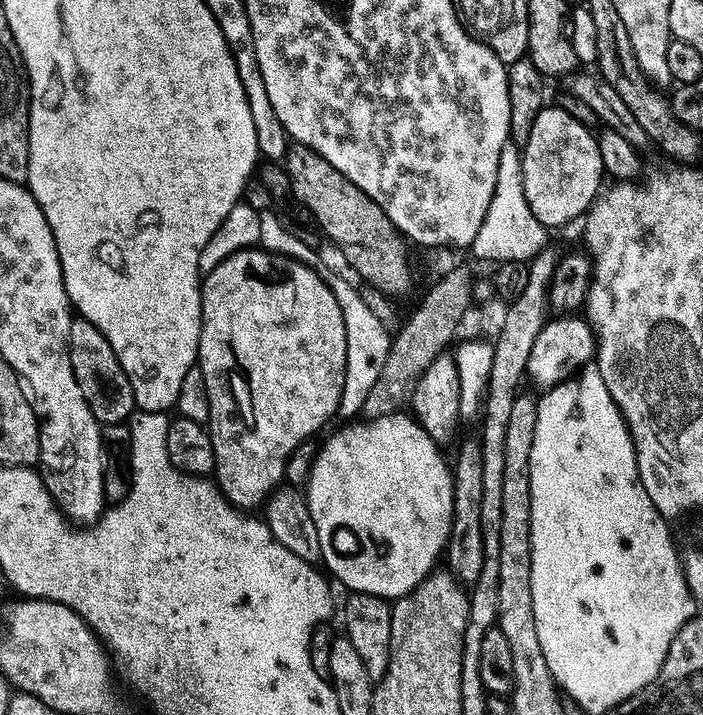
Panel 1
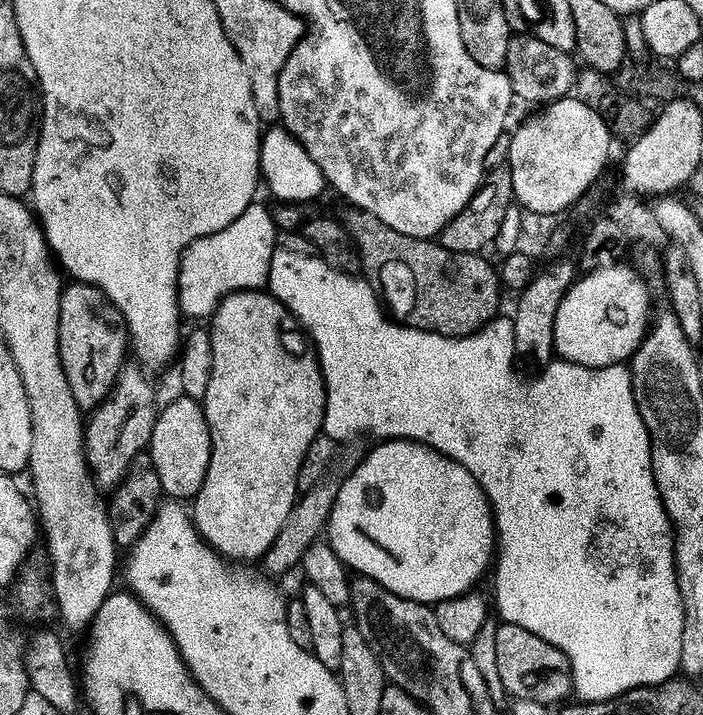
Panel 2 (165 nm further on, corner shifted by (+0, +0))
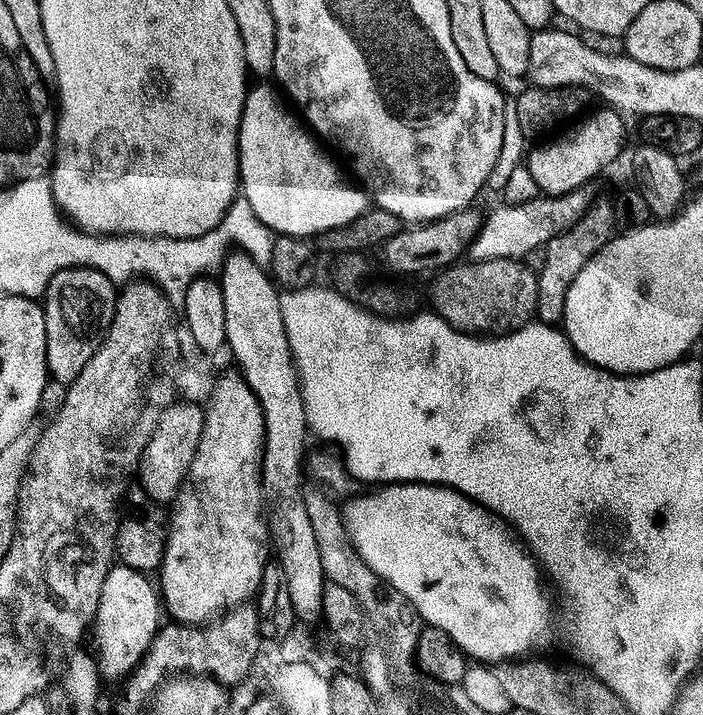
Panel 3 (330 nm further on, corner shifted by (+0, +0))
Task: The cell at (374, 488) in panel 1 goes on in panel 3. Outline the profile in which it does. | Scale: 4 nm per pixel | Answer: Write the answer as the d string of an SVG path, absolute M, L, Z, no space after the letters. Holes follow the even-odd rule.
M394 484L381 487L373 492L376 493L361 506L356 521L351 521L352 541L361 558L369 564L370 570L376 572L381 580L385 580L387 584L400 591L425 625L443 630L466 656L476 662L494 662L490 660L512 662L517 658L527 657L529 653L539 653L536 652L539 648L544 648L551 642L552 635L556 632L558 616L557 613L556 616L552 613L552 600L548 597L547 590L544 589L545 581L542 579L542 569L533 555L532 549L521 539L517 529L509 524L504 517L497 516L491 508L480 504L471 496L464 496L460 492L455 492L453 488L446 488L438 484Z

